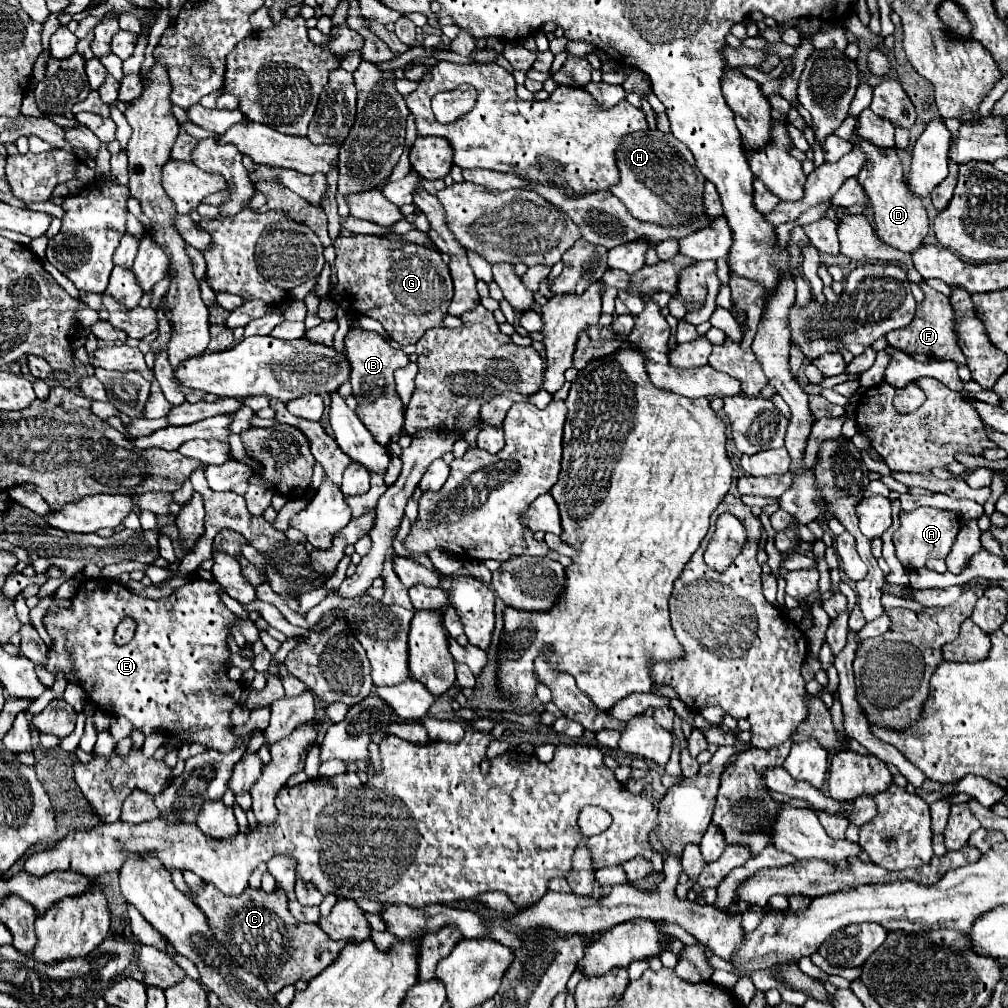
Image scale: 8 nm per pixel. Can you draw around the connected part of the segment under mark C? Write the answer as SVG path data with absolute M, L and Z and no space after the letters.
M210 884L192 888L194 904L204 912L216 940L230 952L238 966L250 974L262 978L268 992L274 996L284 986L304 980L302 974L310 974L310 980L328 968L346 946L346 942L334 942L318 930L318 924L302 924L288 910L288 898L282 890L266 894L262 888L246 888L240 896L226 896Z

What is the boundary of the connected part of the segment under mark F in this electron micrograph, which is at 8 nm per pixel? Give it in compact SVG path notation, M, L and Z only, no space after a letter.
M920 282L920 288L924 292L924 300L916 308L914 320L906 328L898 328L886 336L892 348L898 348L900 352L906 352L908 356L914 356L916 360L954 360L954 362L964 362L964 354L960 346L956 346L956 334L952 326L952 306L950 300L932 290L926 282Z

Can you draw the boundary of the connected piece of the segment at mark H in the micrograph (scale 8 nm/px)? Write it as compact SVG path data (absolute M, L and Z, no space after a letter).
M658 130L628 134L616 150L616 162L620 180L610 186L610 192L626 204L634 218L662 226L680 226L688 220L682 220L682 216L704 216L702 186L706 180L696 166L694 154L672 134Z

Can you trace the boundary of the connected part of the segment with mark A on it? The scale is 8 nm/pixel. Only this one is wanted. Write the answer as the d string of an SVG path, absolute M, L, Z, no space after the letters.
M920 506L920 508L916 508L914 512L908 512L908 514L902 512L900 514L900 528L894 532L896 556L902 562L902 566L908 568L908 570L924 568L926 560L930 560L930 558L942 558L944 560L950 554L950 548L952 548L960 528L962 528L960 518L954 512L948 512L948 510Z

